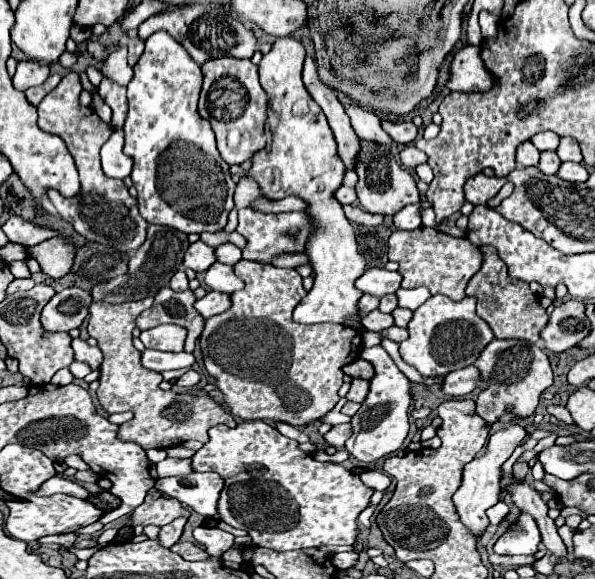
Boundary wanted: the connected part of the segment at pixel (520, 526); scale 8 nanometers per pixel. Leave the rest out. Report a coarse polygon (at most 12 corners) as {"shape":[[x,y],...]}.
{"shape":[[531,514],[495,542],[497,554],[535,554],[541,532]]}

